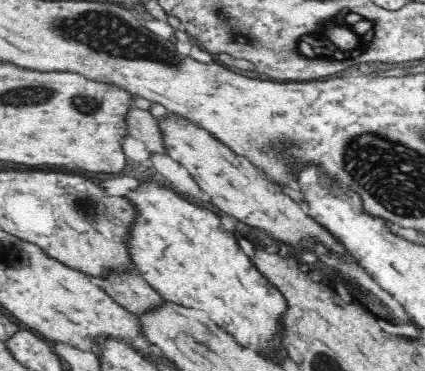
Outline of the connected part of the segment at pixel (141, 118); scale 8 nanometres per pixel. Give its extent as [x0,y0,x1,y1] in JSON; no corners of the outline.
[127,107,166,156]

